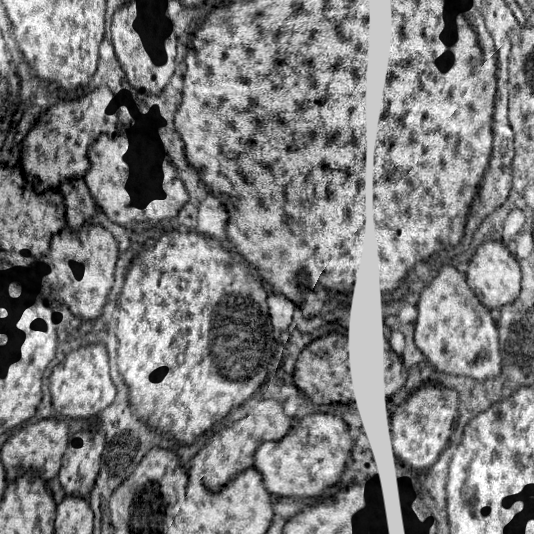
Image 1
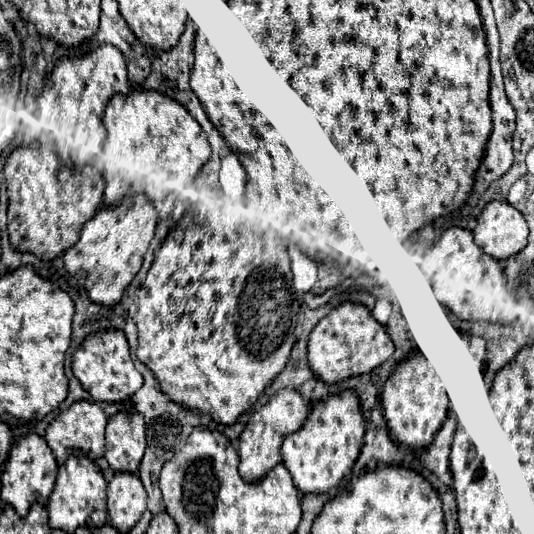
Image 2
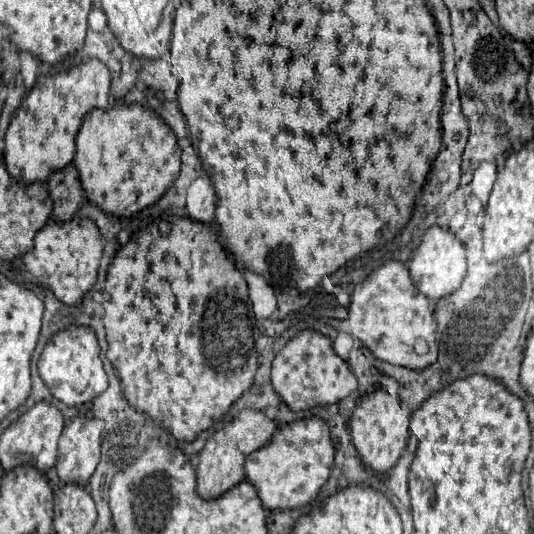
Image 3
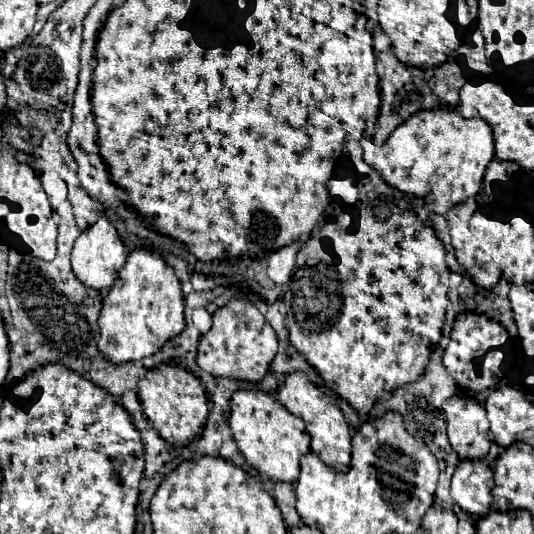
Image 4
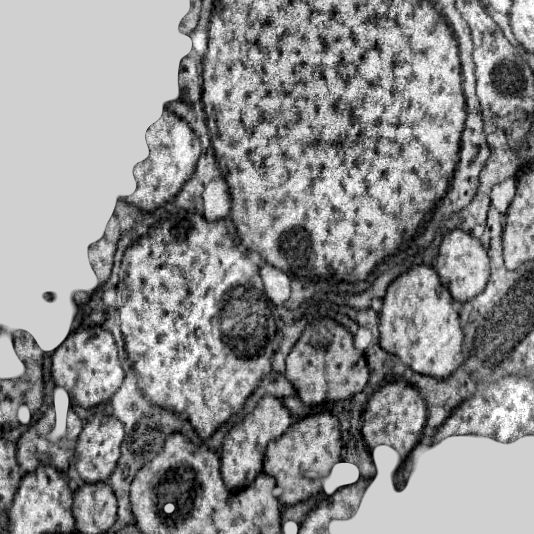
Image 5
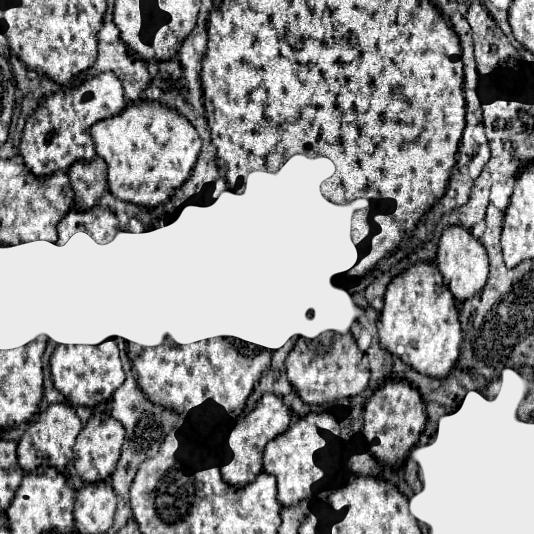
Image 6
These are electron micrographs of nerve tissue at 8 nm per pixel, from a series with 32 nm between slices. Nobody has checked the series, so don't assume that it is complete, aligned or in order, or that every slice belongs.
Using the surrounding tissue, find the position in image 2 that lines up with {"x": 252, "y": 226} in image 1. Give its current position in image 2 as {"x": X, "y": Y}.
{"x": 266, "y": 187}

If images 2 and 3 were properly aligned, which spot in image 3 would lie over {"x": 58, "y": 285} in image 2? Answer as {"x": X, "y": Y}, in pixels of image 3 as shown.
{"x": 22, "y": 283}

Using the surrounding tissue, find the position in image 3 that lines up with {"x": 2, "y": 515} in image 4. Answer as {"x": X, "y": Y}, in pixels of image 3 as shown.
{"x": 520, "y": 518}

